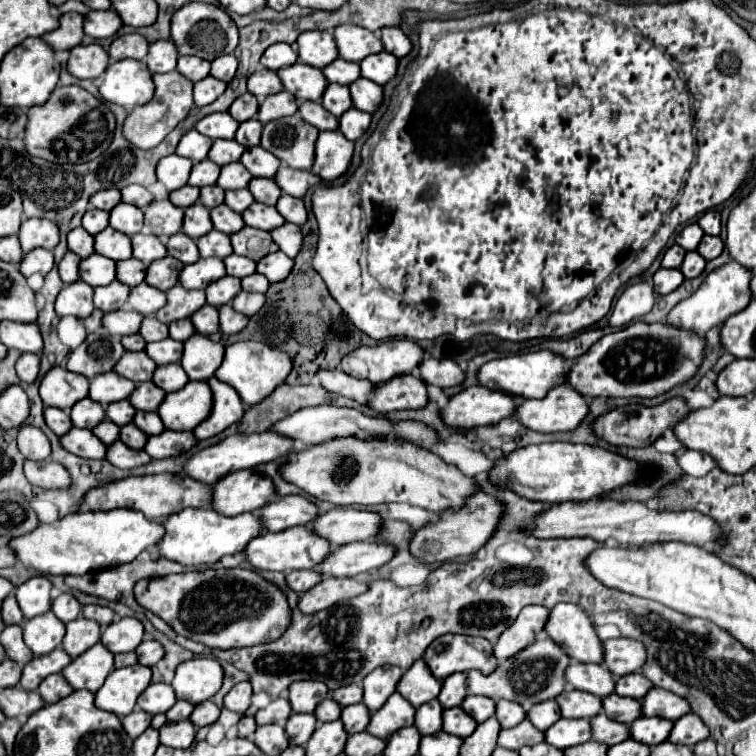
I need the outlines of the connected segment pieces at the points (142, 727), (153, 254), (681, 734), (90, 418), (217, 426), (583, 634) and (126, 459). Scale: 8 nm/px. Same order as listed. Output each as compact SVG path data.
M134 709L130 715L126 715L126 717L122 719L122 725L124 725L126 733L128 733L132 739L136 739L138 735L142 735L142 733L150 727L150 721L152 721L152 715L148 715L148 713L142 711L142 709Z
M152 233L132 235L132 249L134 249L134 257L140 259L144 265L150 265L152 261L166 257L164 243Z
M688 713L688 715L680 717L674 723L674 729L670 733L672 743L682 743L682 745L690 745L690 747L708 737L710 737L710 731L696 713Z
M82 399L78 401L72 409L70 409L70 417L72 417L72 423L74 427L80 427L80 429L94 429L98 423L102 423L106 417L104 417L104 407L92 399Z
M212 377L208 379L208 385L212 387L214 393L214 409L206 421L202 421L196 429L194 435L198 439L210 439L224 429L228 429L232 423L238 423L244 415L244 403L240 395L236 395L236 389L230 387L228 383Z
M558 603L550 611L550 617L546 621L546 633L560 647L564 647L566 653L572 659L580 659L582 663L598 663L598 665L602 665L604 663L604 645L602 645L602 639L596 635L592 621L584 621L584 619L588 619L588 613L582 607L572 605L572 603Z
M120 441L108 447L106 459L118 469L134 469L134 467L148 465L152 461L152 457L146 451L132 451L130 447L124 447L124 443Z

